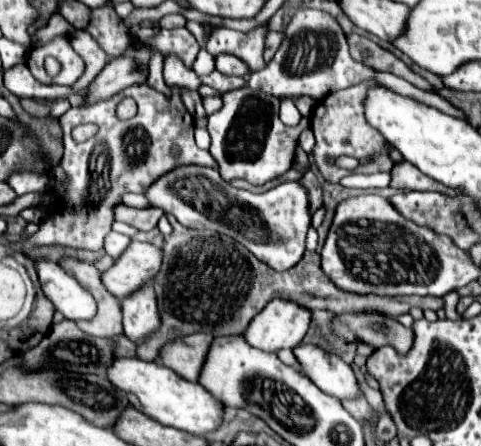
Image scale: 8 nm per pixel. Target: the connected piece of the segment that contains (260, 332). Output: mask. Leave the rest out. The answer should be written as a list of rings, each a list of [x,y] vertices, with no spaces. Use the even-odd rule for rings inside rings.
[[[276,297],[254,317],[254,321],[250,323],[250,327],[246,329],[244,335],[246,335],[246,341],[250,341],[250,345],[254,345],[262,351],[278,351],[282,347],[294,349],[304,339],[304,335],[310,327],[310,319],[312,319],[312,313],[306,307],[296,305],[294,301]]]

